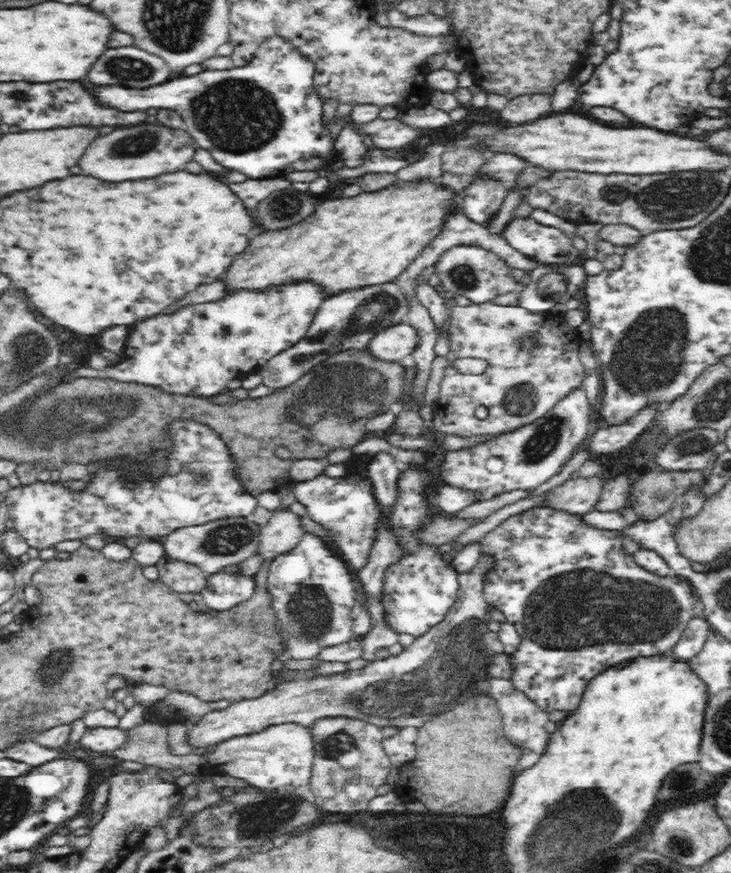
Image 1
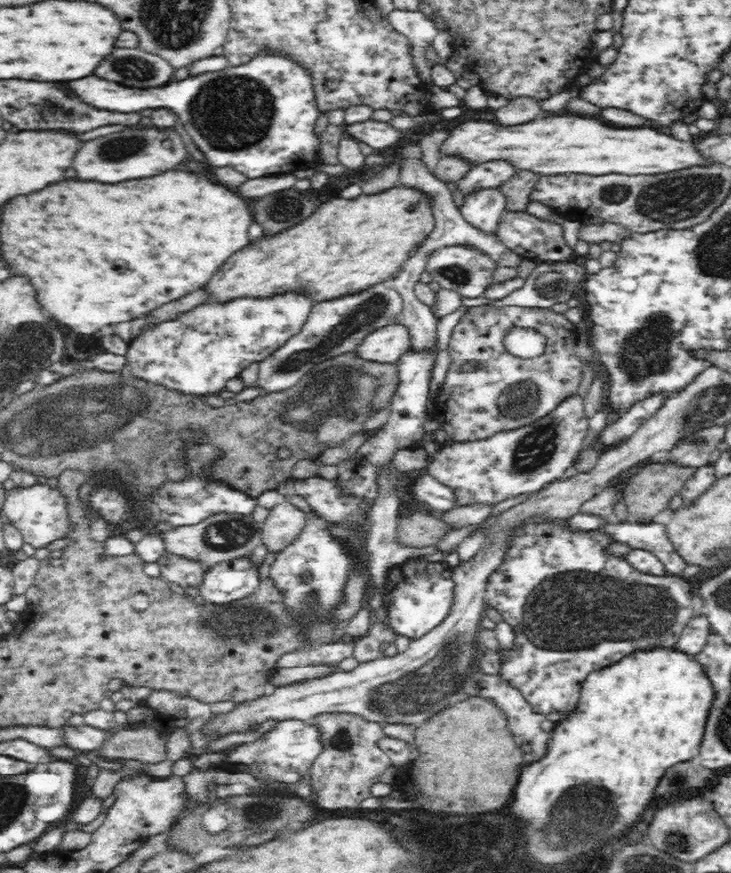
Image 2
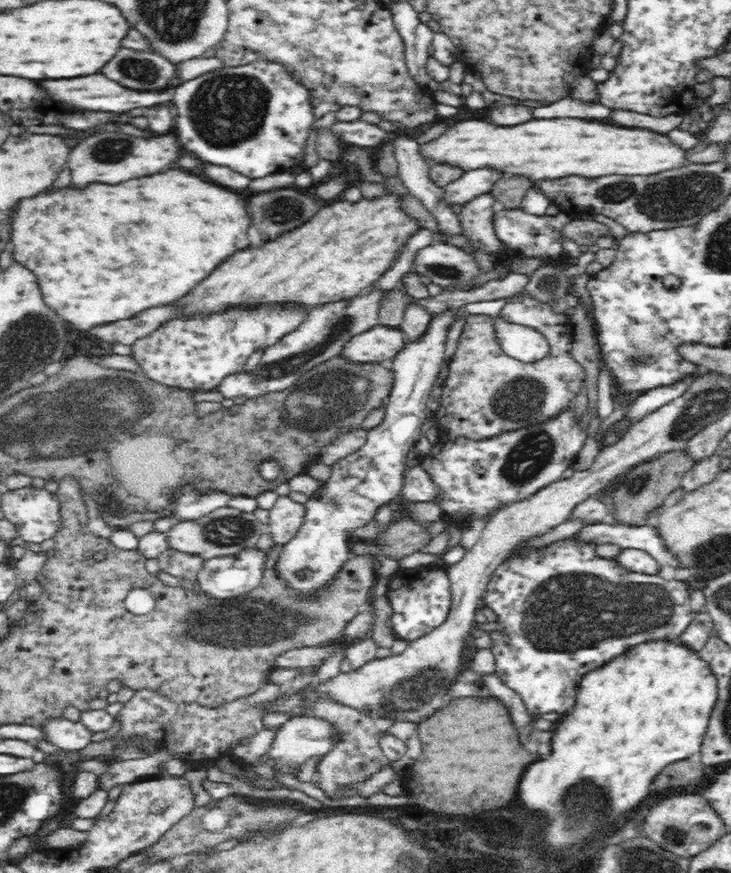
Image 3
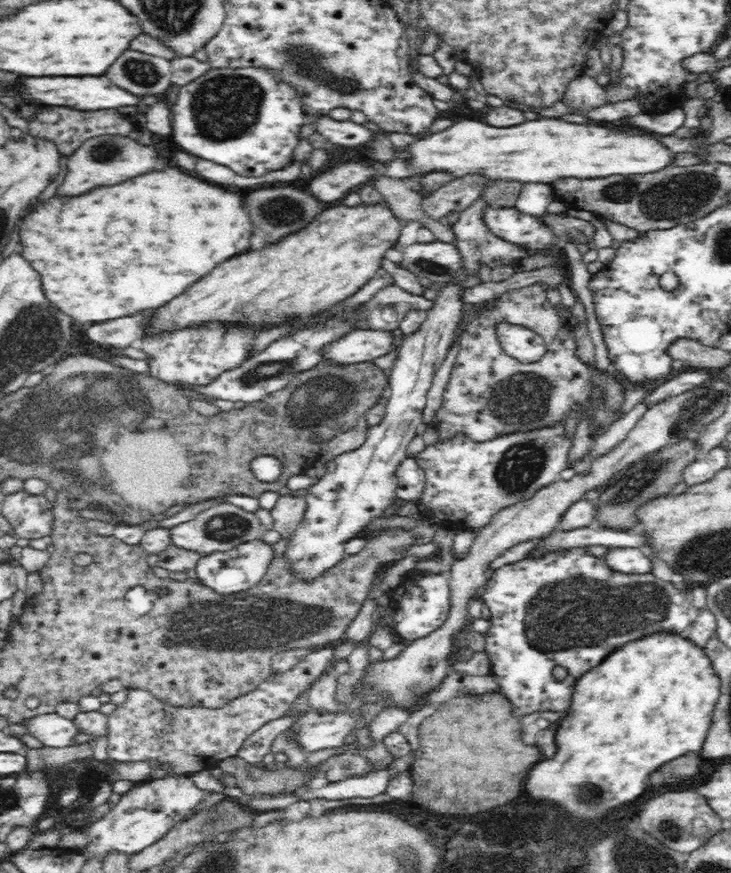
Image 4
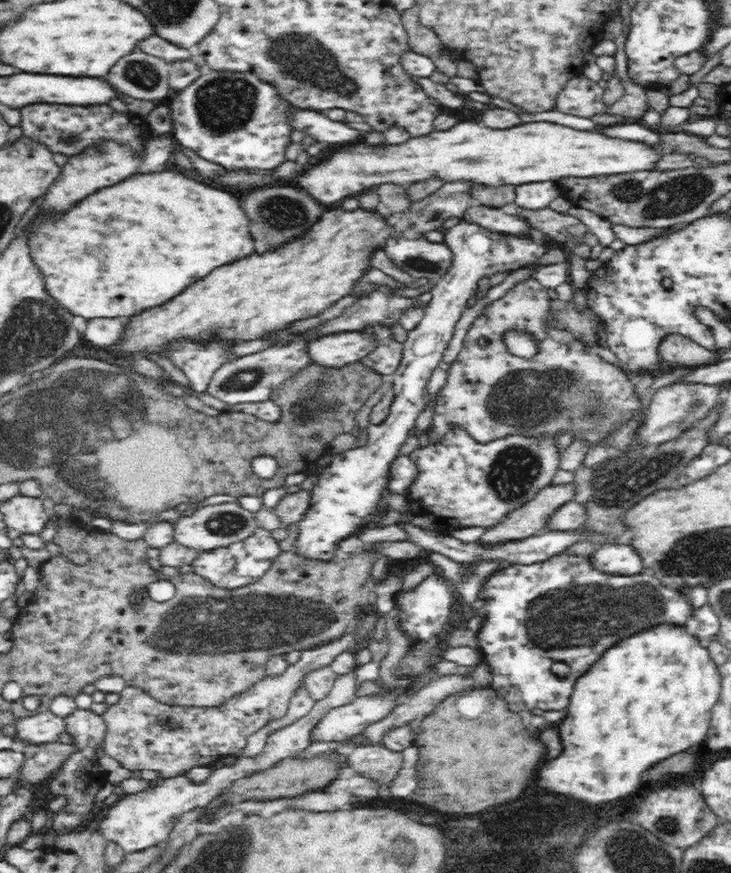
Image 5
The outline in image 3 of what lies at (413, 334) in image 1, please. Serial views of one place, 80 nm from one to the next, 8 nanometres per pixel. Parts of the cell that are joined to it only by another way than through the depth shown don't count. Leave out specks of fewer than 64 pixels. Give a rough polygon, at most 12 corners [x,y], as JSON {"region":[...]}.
{"region":[[399,326],[352,336],[339,356],[389,365],[406,344]]}

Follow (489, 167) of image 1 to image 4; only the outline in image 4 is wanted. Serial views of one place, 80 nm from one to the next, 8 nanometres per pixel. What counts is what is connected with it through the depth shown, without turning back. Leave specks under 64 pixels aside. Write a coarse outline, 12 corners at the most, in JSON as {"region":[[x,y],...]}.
{"region":[[456,178],[423,200],[435,220],[483,196],[490,178]]}

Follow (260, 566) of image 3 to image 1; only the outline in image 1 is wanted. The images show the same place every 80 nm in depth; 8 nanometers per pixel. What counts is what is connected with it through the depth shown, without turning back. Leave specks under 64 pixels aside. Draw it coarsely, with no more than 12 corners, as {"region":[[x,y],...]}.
{"region":[[207,575],[202,601],[226,613],[250,600],[253,576]]}

